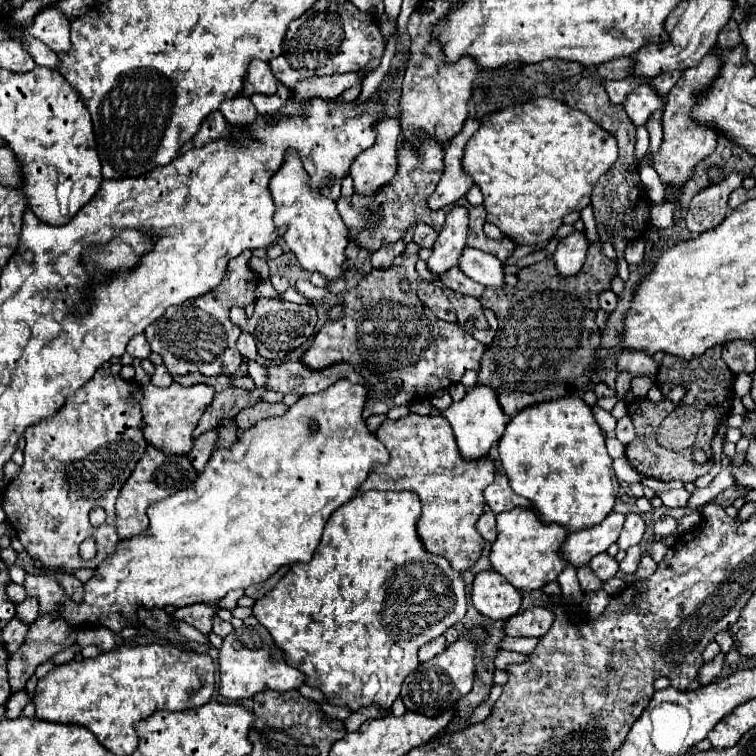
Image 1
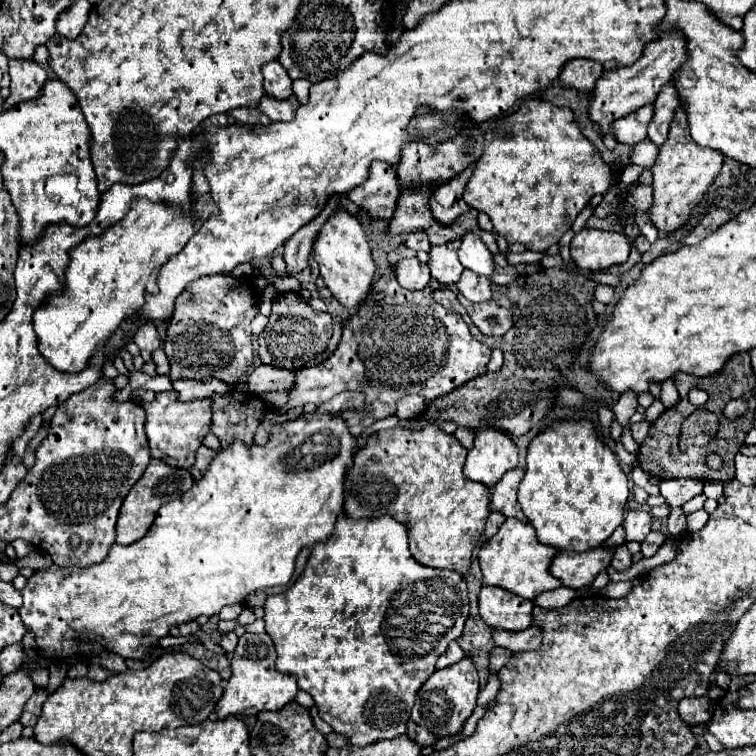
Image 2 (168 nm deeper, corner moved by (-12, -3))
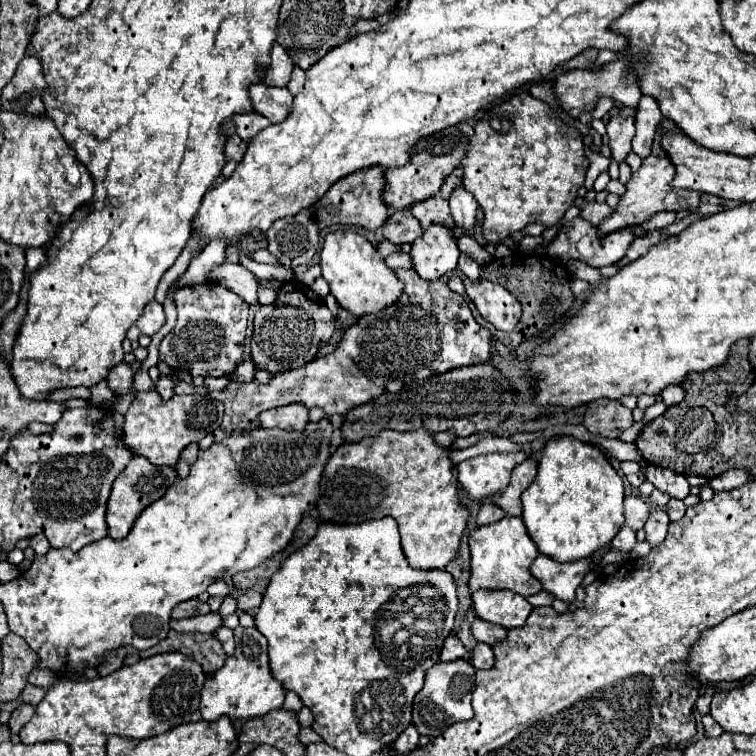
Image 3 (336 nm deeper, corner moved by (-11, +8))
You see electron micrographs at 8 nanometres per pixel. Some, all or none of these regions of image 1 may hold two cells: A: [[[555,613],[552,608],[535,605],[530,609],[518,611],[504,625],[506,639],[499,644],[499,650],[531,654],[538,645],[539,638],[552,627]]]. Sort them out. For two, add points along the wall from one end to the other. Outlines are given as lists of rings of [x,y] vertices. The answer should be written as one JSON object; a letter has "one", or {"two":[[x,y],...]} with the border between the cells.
{"A":{"two":[[507,635],[535,636],[538,638]]}}

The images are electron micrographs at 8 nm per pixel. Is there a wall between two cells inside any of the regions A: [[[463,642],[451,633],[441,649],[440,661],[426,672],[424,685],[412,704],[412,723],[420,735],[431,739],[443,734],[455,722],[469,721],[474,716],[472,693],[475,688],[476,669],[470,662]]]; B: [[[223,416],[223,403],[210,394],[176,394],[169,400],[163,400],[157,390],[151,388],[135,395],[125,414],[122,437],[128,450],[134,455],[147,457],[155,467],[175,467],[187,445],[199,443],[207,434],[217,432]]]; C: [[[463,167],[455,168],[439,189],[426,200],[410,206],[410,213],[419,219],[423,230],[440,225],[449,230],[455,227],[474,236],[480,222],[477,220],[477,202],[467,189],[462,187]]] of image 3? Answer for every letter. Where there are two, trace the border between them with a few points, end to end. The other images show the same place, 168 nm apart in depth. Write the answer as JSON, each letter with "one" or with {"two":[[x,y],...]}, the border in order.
{"A":{"two":[[468,658],[462,657],[440,661]]},"B":"one","C":{"two":[[461,187],[458,186],[450,194],[448,200],[450,215],[455,226]]}}

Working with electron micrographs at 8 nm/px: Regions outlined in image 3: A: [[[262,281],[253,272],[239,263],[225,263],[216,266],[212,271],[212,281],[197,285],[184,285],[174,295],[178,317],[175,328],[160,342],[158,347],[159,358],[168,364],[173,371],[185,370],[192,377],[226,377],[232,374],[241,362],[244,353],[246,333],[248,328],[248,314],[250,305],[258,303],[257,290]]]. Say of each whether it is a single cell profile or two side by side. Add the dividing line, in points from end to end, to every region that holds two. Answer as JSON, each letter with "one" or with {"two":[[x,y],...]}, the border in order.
{"A":{"two":[[212,281],[221,283],[250,304]]}}

